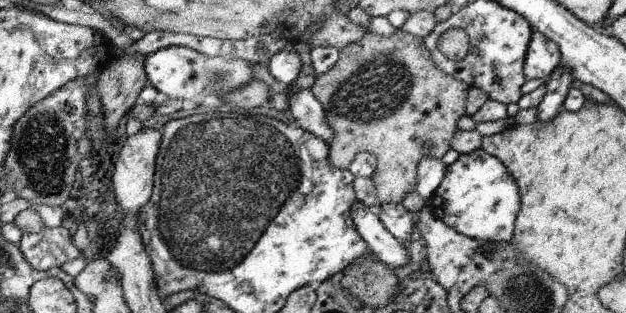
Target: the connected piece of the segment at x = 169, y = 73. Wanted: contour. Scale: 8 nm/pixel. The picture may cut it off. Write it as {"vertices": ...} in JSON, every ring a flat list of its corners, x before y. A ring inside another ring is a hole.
{"vertices":[[182,46,165,47,146,56,145,72,148,82,158,90,161,97,180,99,185,106,194,107,218,107,222,104,221,96,239,90,247,82,254,80,253,68,242,58,234,56,209,58]]}

